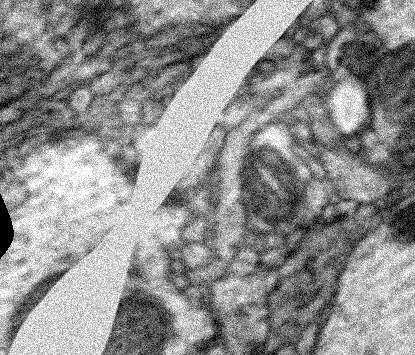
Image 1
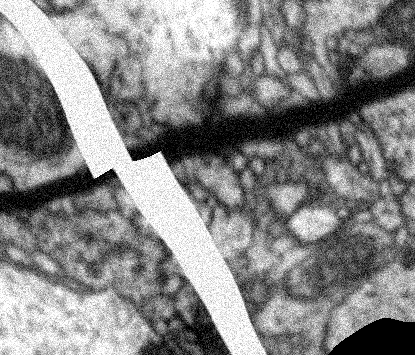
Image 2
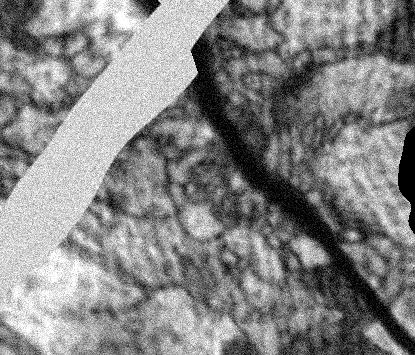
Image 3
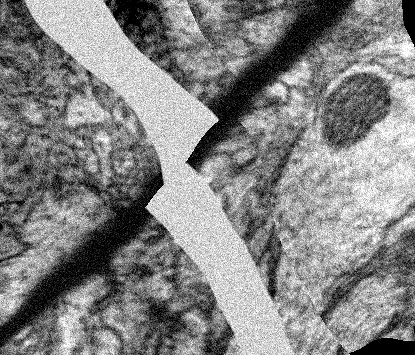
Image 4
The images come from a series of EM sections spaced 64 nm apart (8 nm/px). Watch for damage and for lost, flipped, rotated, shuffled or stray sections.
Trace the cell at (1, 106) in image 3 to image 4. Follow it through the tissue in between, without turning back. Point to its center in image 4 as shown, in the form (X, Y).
(106, 342)

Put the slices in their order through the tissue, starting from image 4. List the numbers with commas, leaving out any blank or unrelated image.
4, 1, 2, 3

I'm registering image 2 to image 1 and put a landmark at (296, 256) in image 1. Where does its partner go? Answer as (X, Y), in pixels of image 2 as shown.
(132, 231)

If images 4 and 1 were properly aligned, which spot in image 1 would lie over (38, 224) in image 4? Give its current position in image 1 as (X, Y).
(37, 168)

